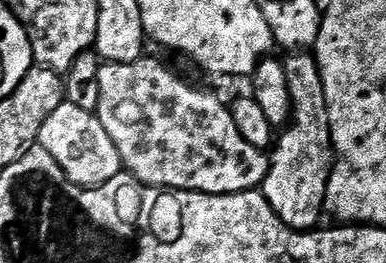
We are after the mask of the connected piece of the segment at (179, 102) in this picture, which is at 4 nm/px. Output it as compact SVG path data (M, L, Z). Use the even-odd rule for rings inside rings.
M142 57L134 63L102 62L98 69L99 103L95 114L107 129L119 151L122 168L140 183L178 191L198 191L208 195L234 195L256 191L269 172L270 156L260 147L247 145L243 133L235 129L233 112L209 91L192 87L157 59Z

